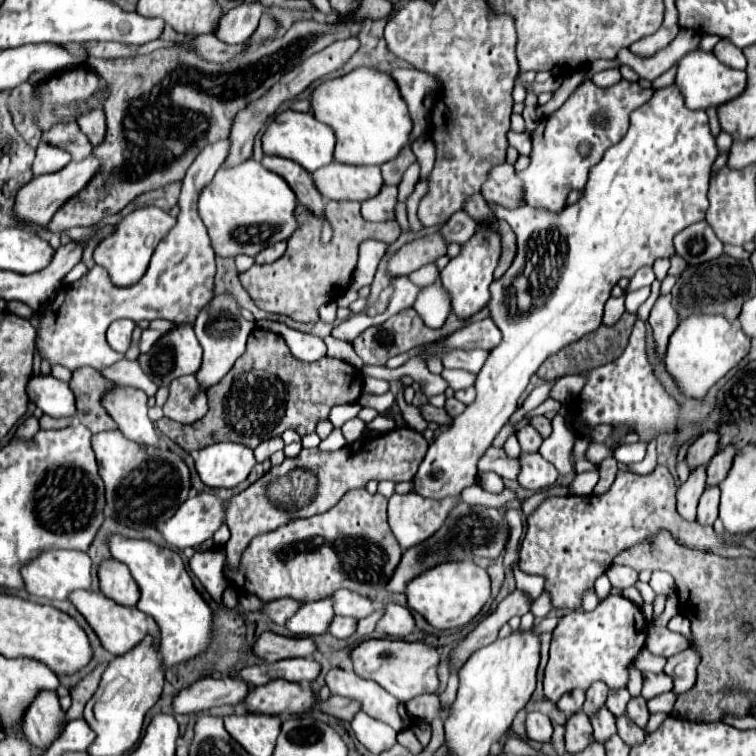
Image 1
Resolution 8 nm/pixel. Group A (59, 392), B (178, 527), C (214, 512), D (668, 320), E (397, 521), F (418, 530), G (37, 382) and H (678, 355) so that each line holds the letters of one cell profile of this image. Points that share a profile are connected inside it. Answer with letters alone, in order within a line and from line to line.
A G
B C
D
E F
H

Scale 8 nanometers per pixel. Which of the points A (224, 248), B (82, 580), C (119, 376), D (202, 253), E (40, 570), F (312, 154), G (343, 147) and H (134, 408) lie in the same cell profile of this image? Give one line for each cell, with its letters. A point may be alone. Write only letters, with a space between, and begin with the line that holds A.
A
B E
C
D
F
G
H

